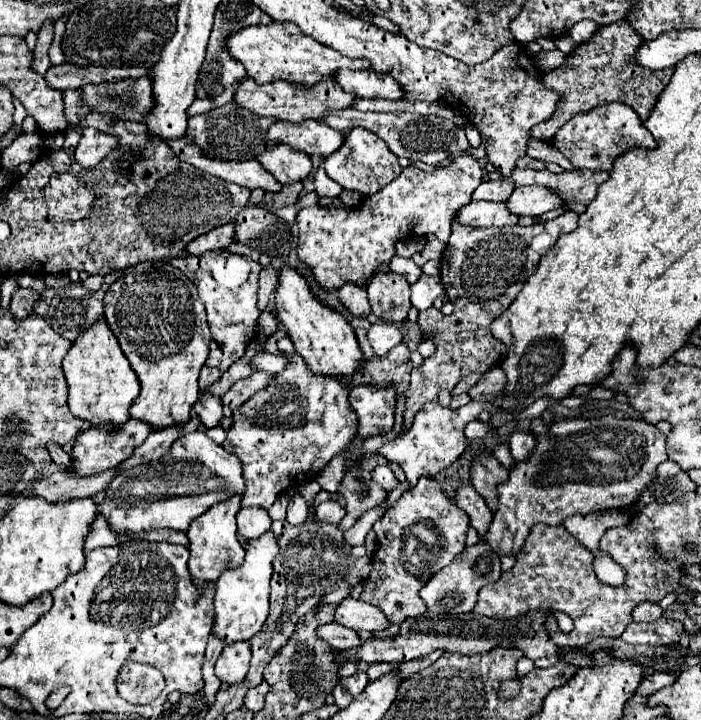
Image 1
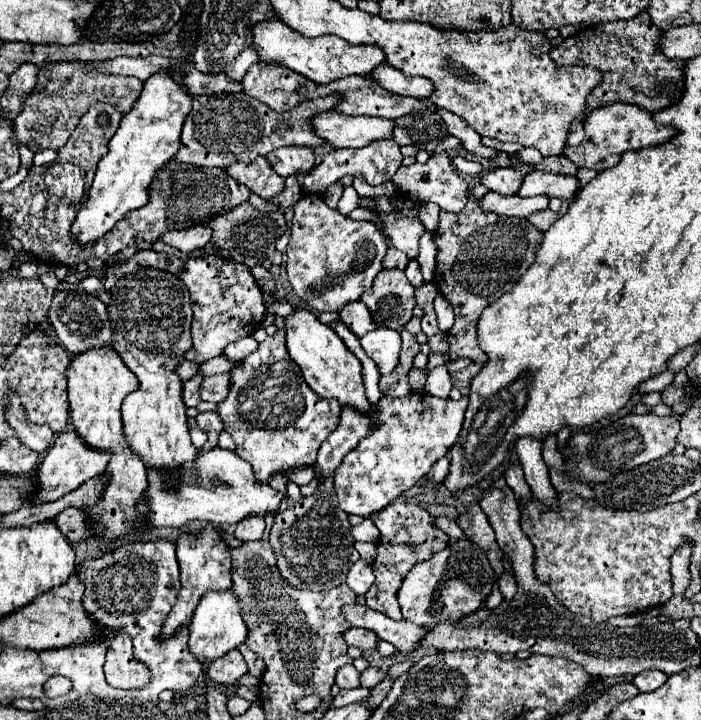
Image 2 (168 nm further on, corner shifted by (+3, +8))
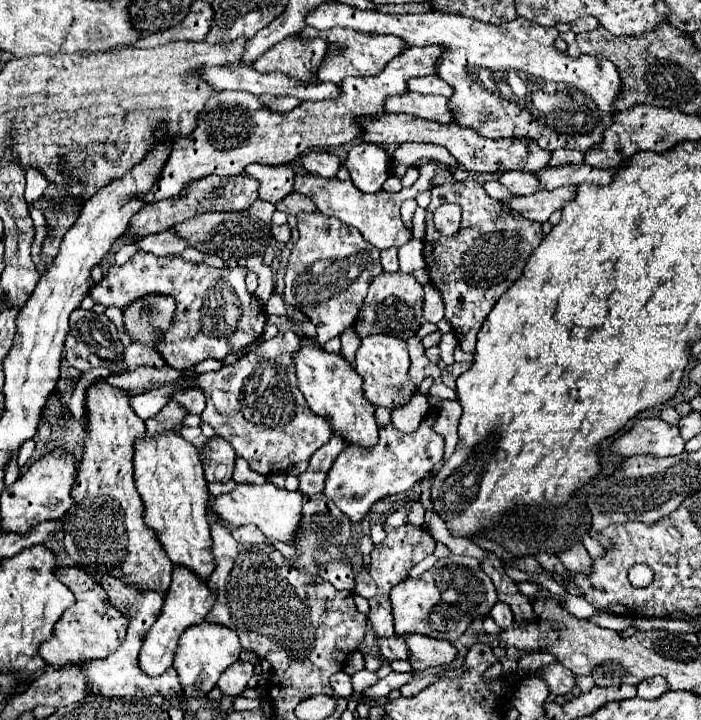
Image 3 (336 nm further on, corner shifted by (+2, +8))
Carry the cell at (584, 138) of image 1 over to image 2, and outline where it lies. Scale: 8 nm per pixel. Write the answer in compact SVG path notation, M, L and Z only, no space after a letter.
M613 103L613 105L595 109L589 113L589 117L585 121L585 139L577 147L567 147L563 151L563 155L567 159L571 159L577 167L603 171L603 169L615 167L625 151L643 149L647 145L661 145L661 143L669 141L675 133L677 133L675 127L657 123L653 119L653 113L649 113L641 107L627 105L627 103Z

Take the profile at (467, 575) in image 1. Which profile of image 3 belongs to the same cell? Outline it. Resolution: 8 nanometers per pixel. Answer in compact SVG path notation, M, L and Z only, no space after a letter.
M450 555L446 559L438 559L436 565L422 573L420 579L408 577L404 583L398 583L390 593L390 601L396 635L422 633L428 637L448 639L452 643L476 617L486 615L498 597L492 579L488 579L488 575L482 571L476 557Z

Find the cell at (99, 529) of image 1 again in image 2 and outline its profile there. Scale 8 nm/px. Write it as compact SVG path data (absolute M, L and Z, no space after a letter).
M63 509L59 515L53 517L53 523L71 543L87 541L91 537L91 531L87 531L87 523L83 523L83 509Z

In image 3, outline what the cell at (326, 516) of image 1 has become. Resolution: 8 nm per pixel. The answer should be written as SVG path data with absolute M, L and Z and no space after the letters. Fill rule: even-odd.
M430 409L414 433L398 431L392 423L380 427L378 443L376 447L372 447L372 451L362 451L362 447L346 447L326 475L324 493L338 505L344 515L348 515L352 523L358 523L368 515L372 505L376 505L384 497L408 491L424 477L424 473L432 471L442 461L444 437L434 431L434 423L438 421L438 417L438 409ZM364 455L380 457L376 459Z

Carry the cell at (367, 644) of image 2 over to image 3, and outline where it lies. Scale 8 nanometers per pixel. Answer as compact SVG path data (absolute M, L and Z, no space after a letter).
M390 637L390 639L376 639L376 645L380 649L380 655L386 661L394 661L394 659L408 659L408 647L402 639L398 637Z

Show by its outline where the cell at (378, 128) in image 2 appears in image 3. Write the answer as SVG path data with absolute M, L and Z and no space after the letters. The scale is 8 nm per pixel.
M384 113L380 119L368 119L364 123L364 135L360 135L362 141L376 143L376 145L400 145L406 141L412 143L436 143L446 147L452 157L464 165L468 171L482 171L482 173L504 173L504 171L528 171L528 173L540 173L550 159L550 151L540 149L534 141L528 139L486 139L478 135L476 131L468 127L460 127L456 123L436 123L418 119L412 115L396 115L396 113Z

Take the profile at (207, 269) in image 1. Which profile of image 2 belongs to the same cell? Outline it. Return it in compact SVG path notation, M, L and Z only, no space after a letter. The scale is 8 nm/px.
M137 251L133 257L125 261L111 263L105 271L105 291L111 291L115 281L125 277L127 273L155 267L161 271L169 271L177 275L191 297L191 309L193 309L193 321L191 321L191 351L185 353L185 359L193 363L203 363L209 361L217 355L223 353L223 349L239 341L243 337L249 337L253 331L257 331L267 315L263 293L257 287L251 271L243 263L235 263L229 259L221 259L215 255L209 257L199 257L199 259L181 259L173 257L167 253L157 253L157 251Z

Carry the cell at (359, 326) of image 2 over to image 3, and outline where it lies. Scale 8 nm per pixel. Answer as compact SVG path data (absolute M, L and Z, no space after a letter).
M346 327L340 337L342 337L342 349L340 349L340 353L342 353L350 363L354 363L354 355L356 355L356 351L358 351L360 337L354 333L354 327Z

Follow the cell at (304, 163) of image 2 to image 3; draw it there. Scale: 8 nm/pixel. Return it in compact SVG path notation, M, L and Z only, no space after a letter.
M310 151L300 157L300 165L304 171L318 177L334 177L340 169L340 159L326 151Z

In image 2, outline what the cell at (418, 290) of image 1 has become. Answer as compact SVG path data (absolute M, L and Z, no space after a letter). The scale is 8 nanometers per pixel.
M411 259L411 261L407 263L407 267L405 267L405 275L407 275L407 279L411 281L411 285L413 285L413 287L419 287L419 285L423 283L421 269L419 269L419 263L417 263L417 259Z

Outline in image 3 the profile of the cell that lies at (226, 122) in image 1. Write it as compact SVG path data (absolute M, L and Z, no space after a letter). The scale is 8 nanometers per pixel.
M412 47L404 55L398 55L372 79L344 79L340 83L340 99L304 101L290 113L274 113L264 107L256 95L244 91L218 91L204 111L198 115L192 135L180 135L174 139L172 153L164 165L162 179L142 199L146 203L180 195L188 181L202 179L206 175L242 175L250 163L280 165L292 163L308 149L332 151L338 145L350 143L360 135L360 125L354 117L384 113L384 99L406 91L406 79L434 75L436 63L442 57L442 47Z

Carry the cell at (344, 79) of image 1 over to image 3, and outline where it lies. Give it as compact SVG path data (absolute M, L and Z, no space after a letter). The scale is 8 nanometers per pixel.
M436 75L410 79L408 81L408 91L416 91L416 93L424 93L424 95L444 95L444 97L450 97L454 93L452 87Z

